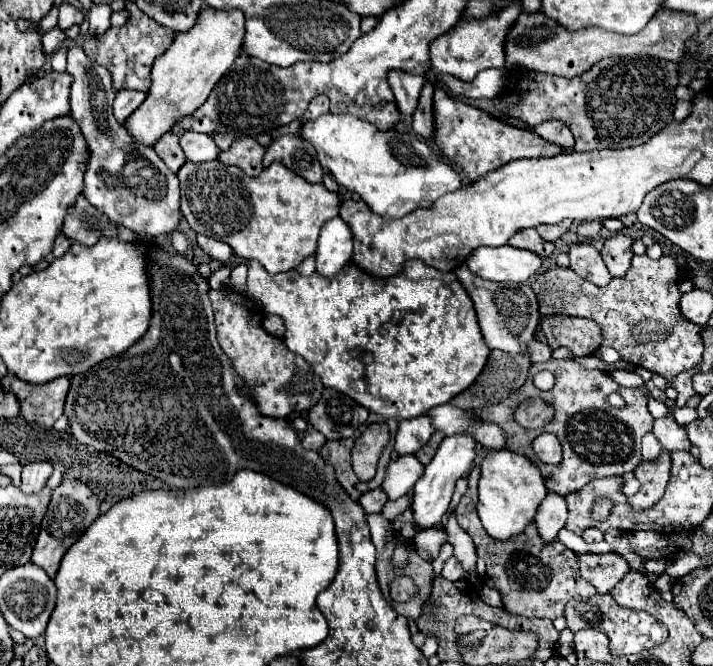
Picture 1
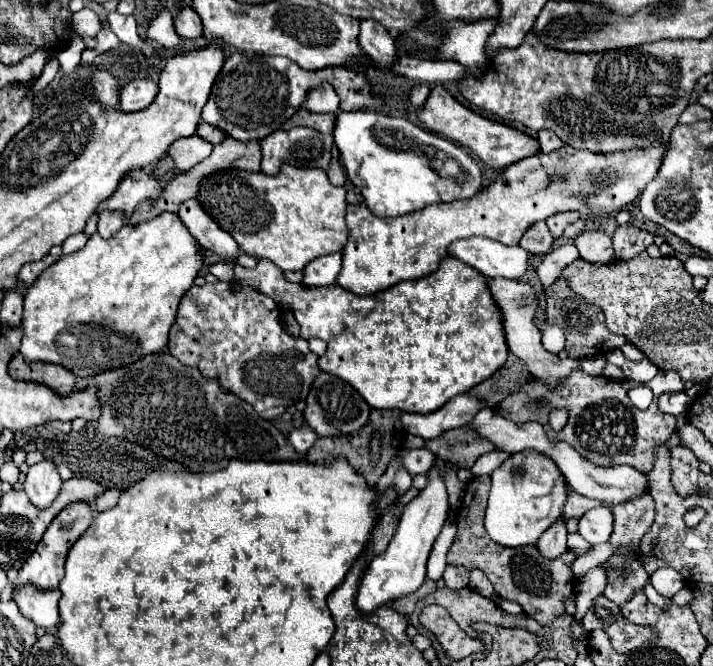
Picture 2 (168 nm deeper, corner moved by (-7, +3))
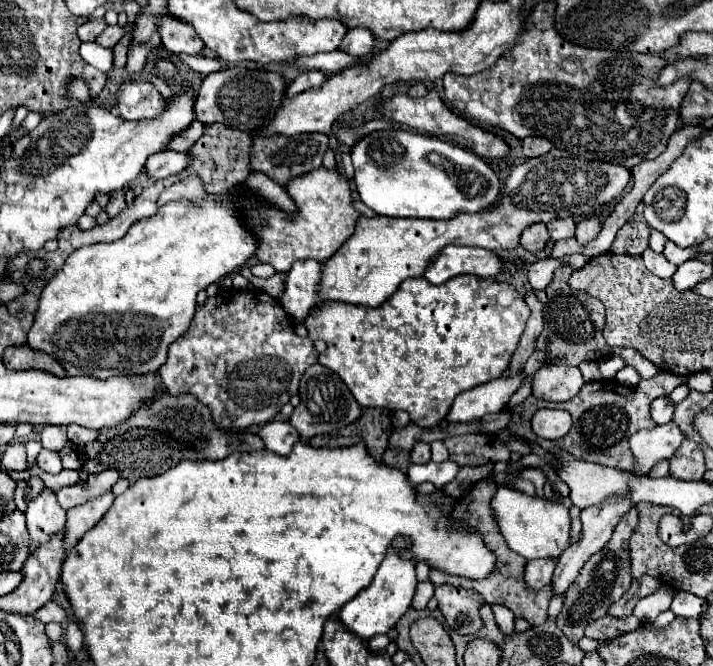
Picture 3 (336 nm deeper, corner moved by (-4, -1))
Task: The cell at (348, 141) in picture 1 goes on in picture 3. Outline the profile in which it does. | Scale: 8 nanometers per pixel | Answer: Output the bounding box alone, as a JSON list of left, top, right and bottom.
[351,130,501,220]

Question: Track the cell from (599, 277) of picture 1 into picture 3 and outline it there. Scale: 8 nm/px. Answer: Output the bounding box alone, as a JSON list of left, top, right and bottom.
[577,216,603,244]

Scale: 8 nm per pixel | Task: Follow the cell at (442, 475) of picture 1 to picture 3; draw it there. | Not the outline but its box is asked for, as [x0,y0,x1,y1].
[337,538,417,640]

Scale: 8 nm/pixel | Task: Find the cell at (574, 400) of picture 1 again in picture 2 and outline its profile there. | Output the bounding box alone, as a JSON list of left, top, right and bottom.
[496,370,684,472]

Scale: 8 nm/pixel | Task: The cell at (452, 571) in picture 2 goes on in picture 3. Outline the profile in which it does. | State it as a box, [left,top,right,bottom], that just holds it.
[435,586,485,636]

